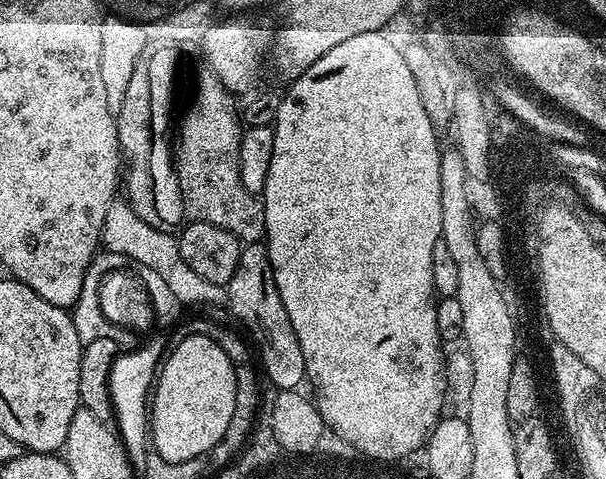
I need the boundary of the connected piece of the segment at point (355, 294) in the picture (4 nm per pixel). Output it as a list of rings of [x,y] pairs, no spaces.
[[[380,31],[361,32],[357,36],[349,36],[349,40],[341,40],[325,56],[318,58],[311,67],[298,78],[290,83],[287,94],[279,99],[279,111],[275,117],[275,135],[273,136],[273,164],[269,164],[269,176],[265,180],[261,199],[264,204],[265,224],[267,225],[265,245],[269,252],[269,260],[273,268],[273,280],[277,284],[277,292],[281,292],[281,304],[285,304],[285,312],[289,312],[289,324],[293,324],[293,332],[297,332],[297,344],[301,344],[301,356],[305,356],[305,368],[307,369],[306,381],[317,388],[318,404],[323,413],[327,415],[332,425],[336,425],[340,434],[343,434],[351,442],[355,442],[358,450],[368,450],[374,454],[400,454],[407,450],[412,450],[419,445],[419,438],[427,438],[433,432],[433,428],[439,423],[439,419],[444,417],[443,393],[445,392],[445,380],[443,379],[443,356],[444,347],[437,332],[437,312],[435,303],[437,295],[433,284],[433,248],[441,241],[441,145],[435,139],[437,129],[430,122],[426,115],[425,105],[421,102],[421,95],[417,92],[416,81],[409,72],[408,65],[405,64],[404,57],[394,49],[389,41],[386,41]]]

